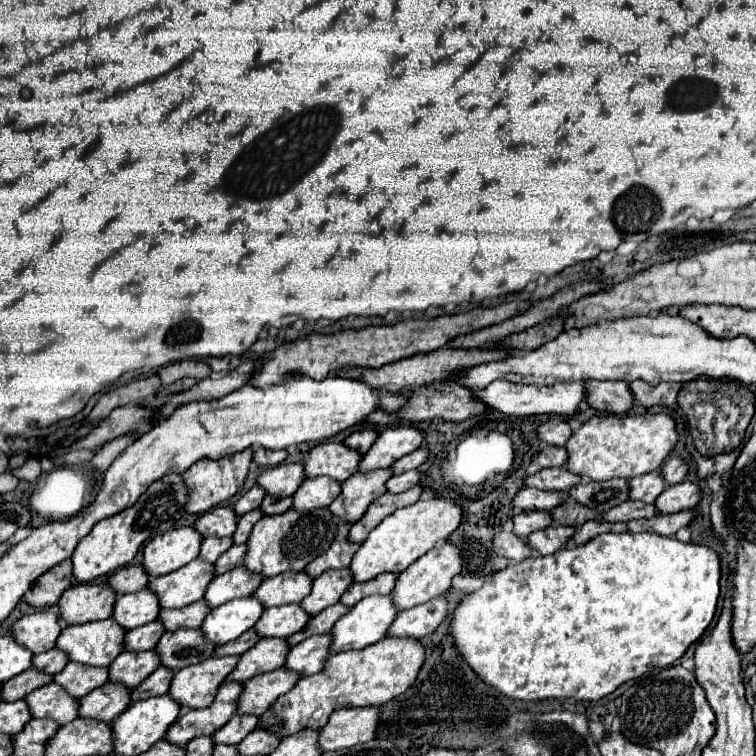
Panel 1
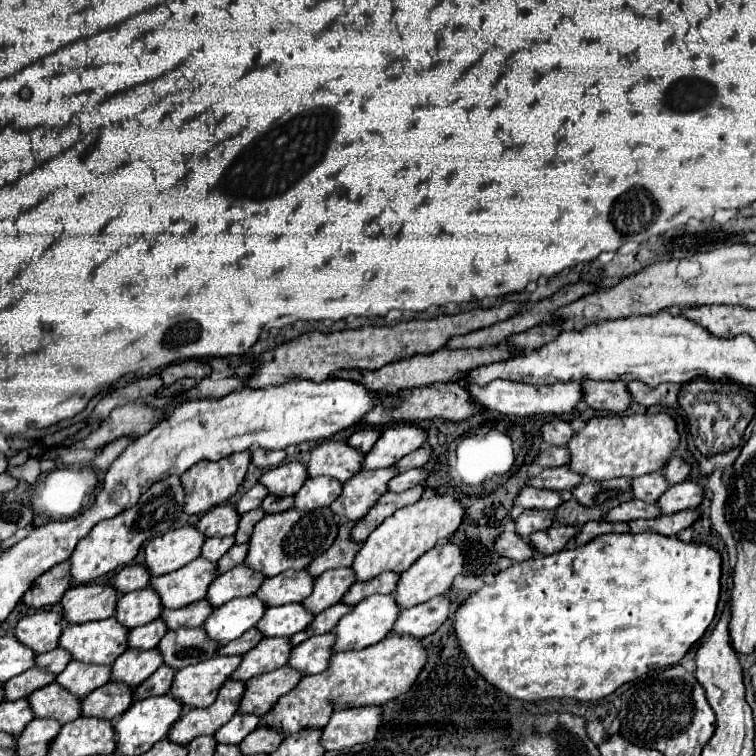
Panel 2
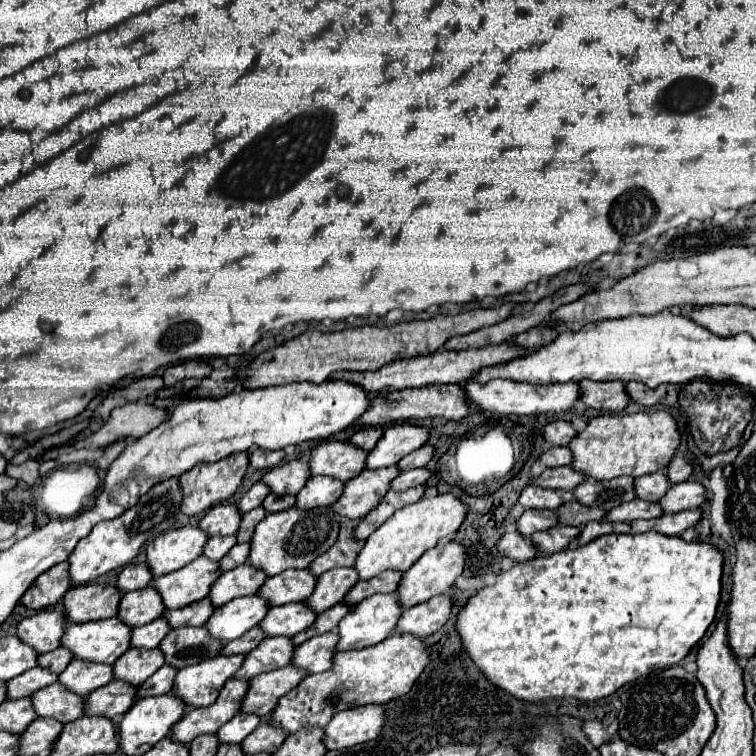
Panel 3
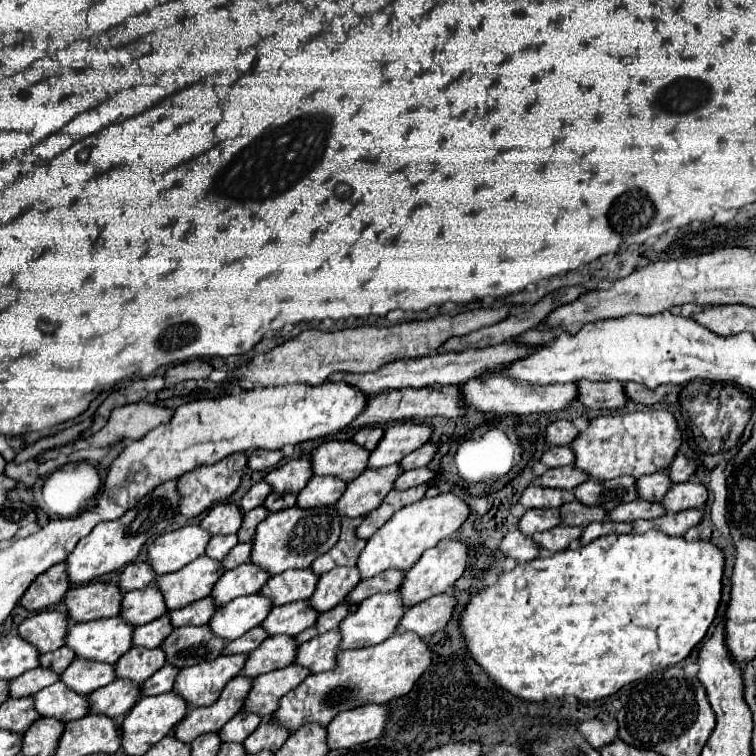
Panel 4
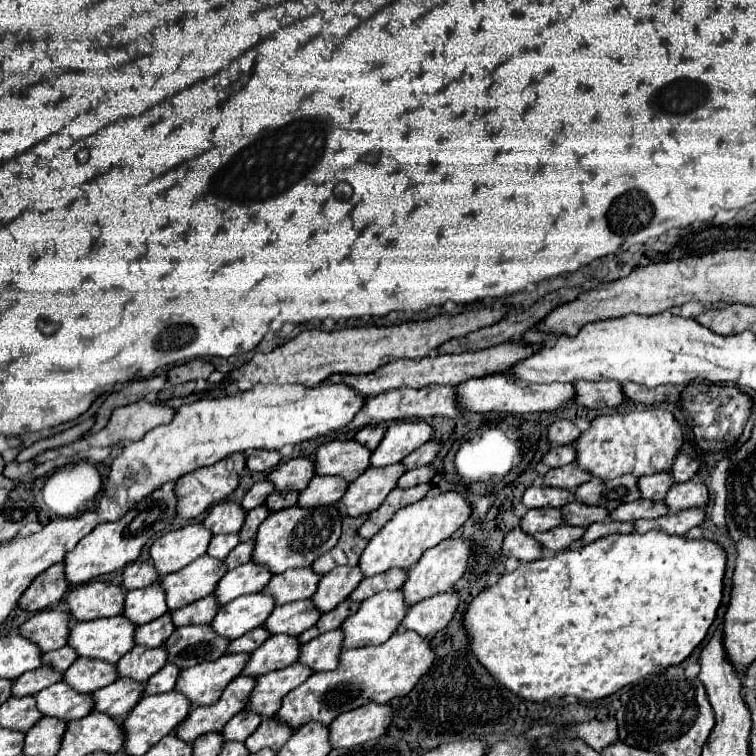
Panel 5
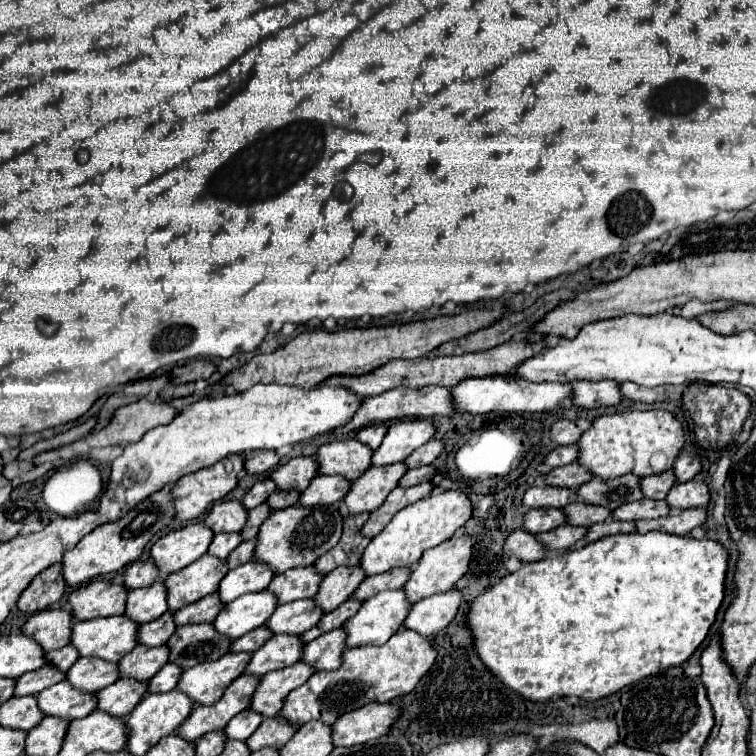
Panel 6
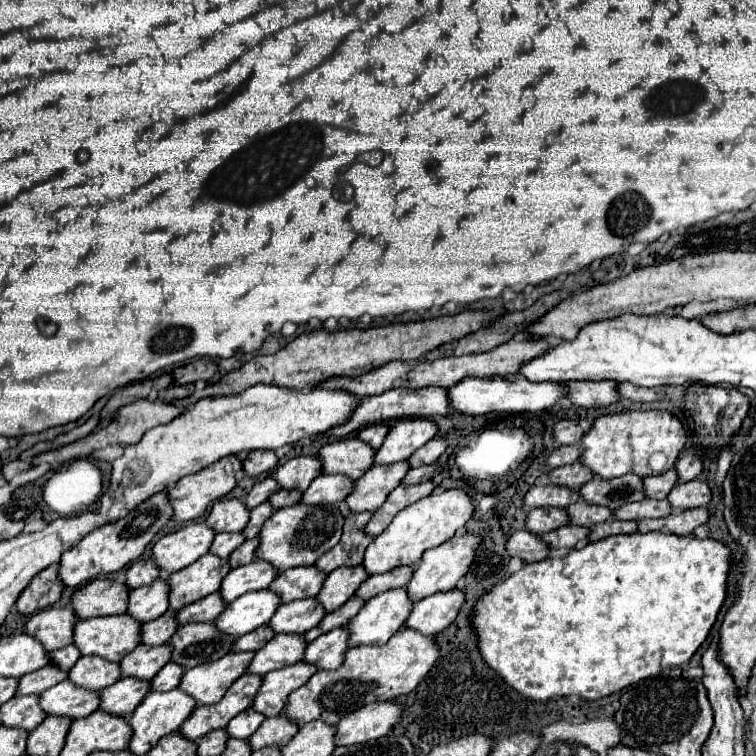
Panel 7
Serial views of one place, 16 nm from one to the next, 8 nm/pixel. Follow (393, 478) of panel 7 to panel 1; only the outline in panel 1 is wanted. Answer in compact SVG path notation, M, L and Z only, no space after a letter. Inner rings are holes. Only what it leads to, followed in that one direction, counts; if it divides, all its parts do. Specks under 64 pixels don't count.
M372 470L364 474L352 474L342 482L340 496L330 504L330 512L340 522L356 522L366 508L386 492L384 484L392 474L388 470Z

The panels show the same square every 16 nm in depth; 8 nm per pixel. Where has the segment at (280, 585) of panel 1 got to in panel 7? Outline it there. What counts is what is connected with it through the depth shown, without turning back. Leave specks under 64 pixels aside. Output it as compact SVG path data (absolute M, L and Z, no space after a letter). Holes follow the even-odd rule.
M304 566L304 568L290 568L272 580L270 590L276 592L284 602L300 600L300 598L314 598L320 592L320 586L324 582L326 574L318 572L316 566Z

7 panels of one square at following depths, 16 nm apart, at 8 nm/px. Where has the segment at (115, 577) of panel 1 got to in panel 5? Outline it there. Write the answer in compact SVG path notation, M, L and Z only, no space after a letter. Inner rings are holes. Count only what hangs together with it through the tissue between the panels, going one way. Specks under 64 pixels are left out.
M132 562L124 568L122 572L122 582L120 586L128 592L128 590L136 590L136 588L146 588L148 584L152 584L158 578L154 566L150 562Z

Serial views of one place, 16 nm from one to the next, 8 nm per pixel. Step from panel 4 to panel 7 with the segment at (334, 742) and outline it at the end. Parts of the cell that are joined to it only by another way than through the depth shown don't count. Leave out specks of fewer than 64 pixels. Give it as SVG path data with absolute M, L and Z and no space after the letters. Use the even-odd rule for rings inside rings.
M372 702L356 712L348 712L334 726L336 746L352 746L362 744L380 736L386 736L392 726L400 720L402 708L394 702Z

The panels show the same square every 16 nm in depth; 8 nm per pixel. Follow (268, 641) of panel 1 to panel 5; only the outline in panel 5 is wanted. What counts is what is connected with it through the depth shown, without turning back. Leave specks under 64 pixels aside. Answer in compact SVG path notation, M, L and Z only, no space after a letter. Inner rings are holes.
M286 634L270 636L260 648L256 648L250 654L242 674L256 678L260 674L286 668L292 662L296 662L298 648L300 648L300 644L296 642L294 636L286 636Z

